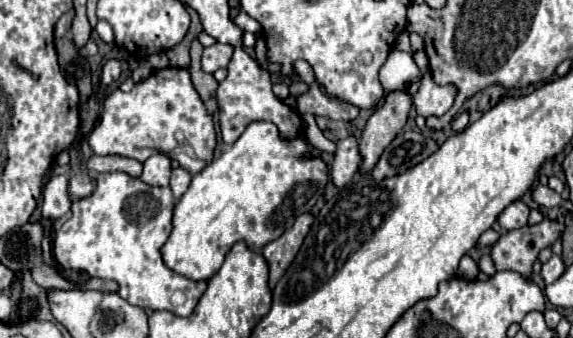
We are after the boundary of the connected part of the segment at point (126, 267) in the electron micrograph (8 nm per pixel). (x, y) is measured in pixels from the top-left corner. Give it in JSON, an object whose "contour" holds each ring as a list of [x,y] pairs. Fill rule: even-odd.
{"contour":[[[123,171],[115,173],[99,173],[95,177],[95,191],[79,199],[71,205],[71,219],[67,219],[61,229],[55,233],[53,239],[53,255],[57,263],[63,269],[75,269],[75,271],[87,271],[91,277],[103,277],[113,279],[119,283],[119,295],[127,299],[133,305],[139,305],[149,311],[171,311],[175,315],[187,317],[193,313],[193,307],[197,305],[197,299],[205,293],[207,281],[193,281],[185,279],[183,275],[177,275],[175,271],[169,271],[165,267],[165,261],[161,259],[161,247],[165,245],[165,239],[169,239],[169,231],[173,229],[173,207],[177,205],[177,197],[171,193],[171,189],[163,187],[149,187],[141,179],[133,179],[131,175]],[[171,293],[183,293],[183,303],[175,305],[171,301]]]}

